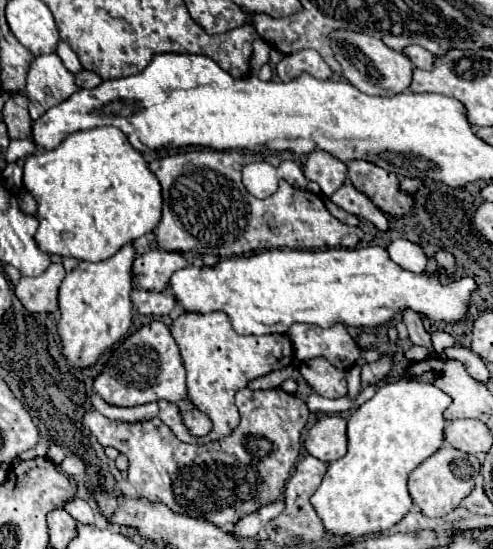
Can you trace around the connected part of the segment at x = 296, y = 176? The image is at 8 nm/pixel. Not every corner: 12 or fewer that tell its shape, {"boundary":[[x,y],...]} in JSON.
{"boundary":[[294,161],[280,163],[280,179],[306,189],[308,179]]}

